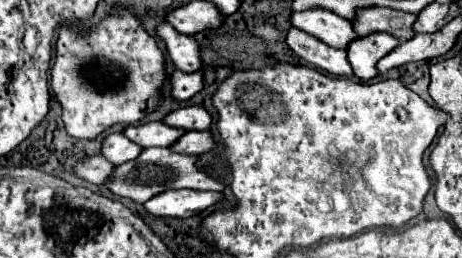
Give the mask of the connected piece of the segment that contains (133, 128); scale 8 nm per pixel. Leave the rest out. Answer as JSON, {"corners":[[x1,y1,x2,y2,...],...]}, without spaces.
{"corners":[[159,121,129,125,123,129,123,135,127,135,127,139,131,139,133,143,139,143,141,147,169,147,183,133,185,133,185,129,175,129,175,127,169,127]]}

